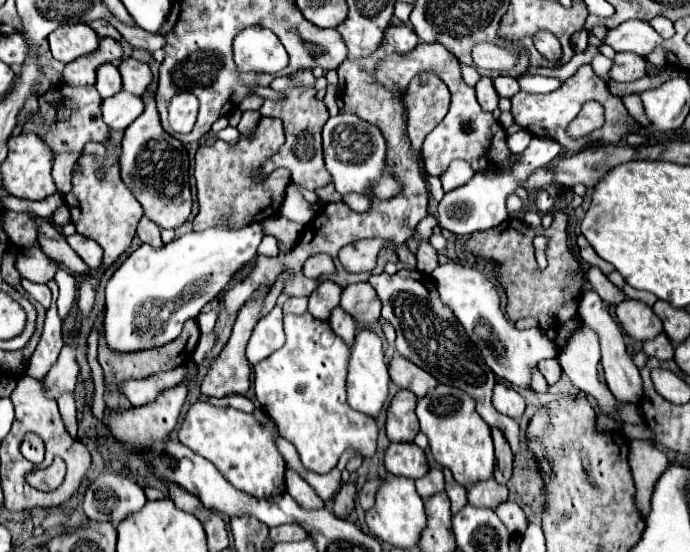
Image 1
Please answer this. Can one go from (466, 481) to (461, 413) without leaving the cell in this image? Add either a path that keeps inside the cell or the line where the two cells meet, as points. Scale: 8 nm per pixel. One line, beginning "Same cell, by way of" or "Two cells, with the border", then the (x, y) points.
Same cell, by way of (469, 473)

